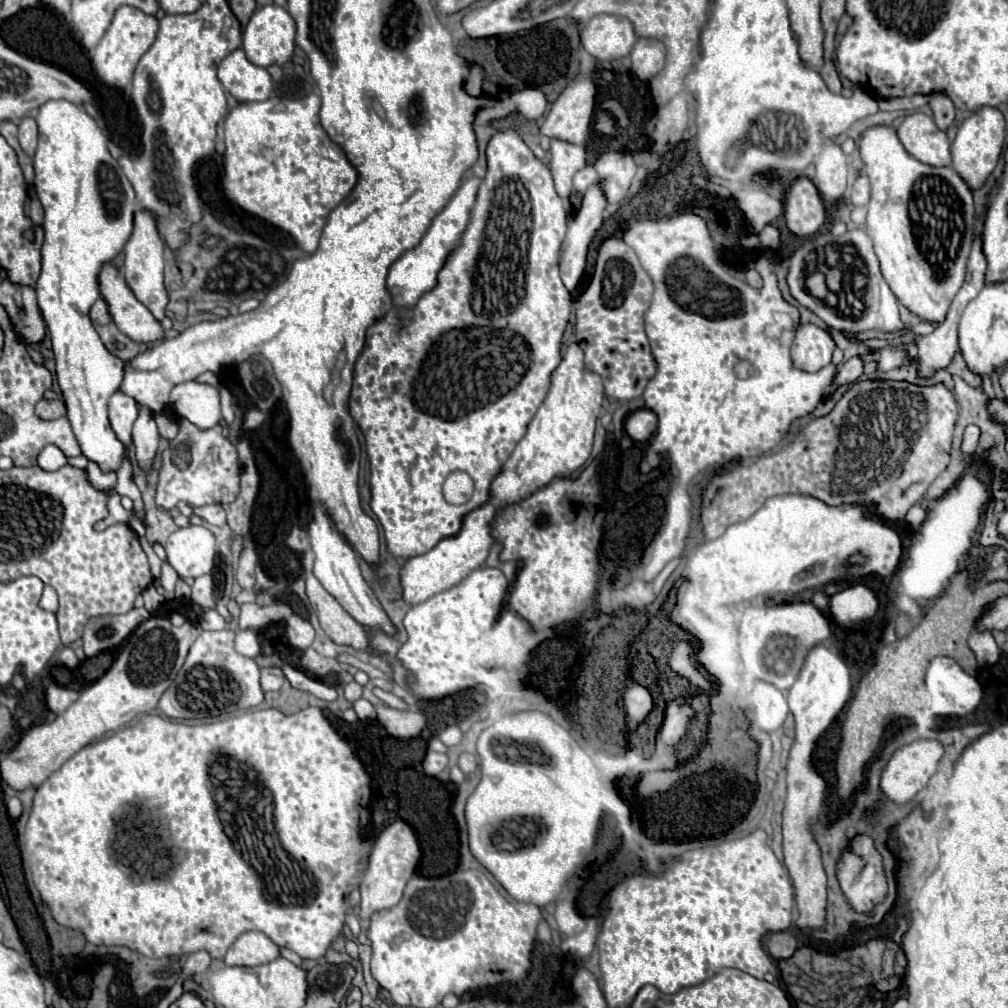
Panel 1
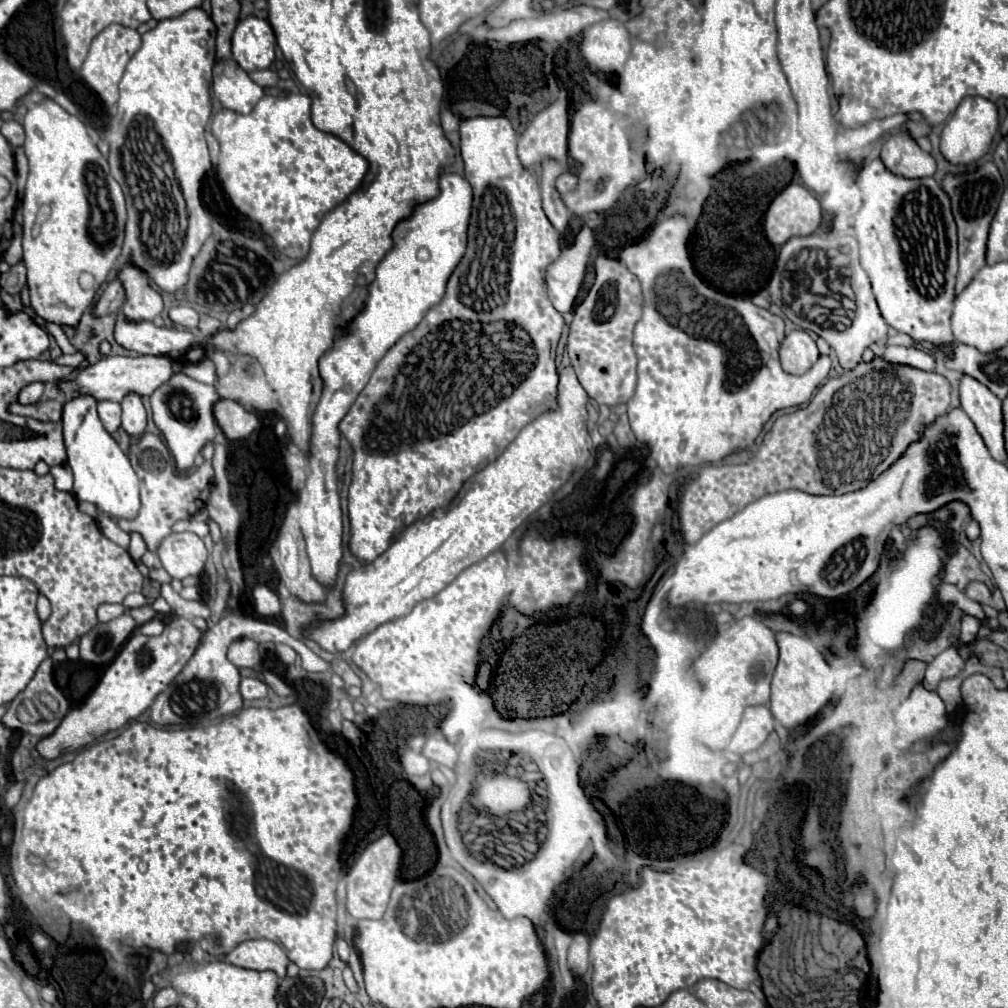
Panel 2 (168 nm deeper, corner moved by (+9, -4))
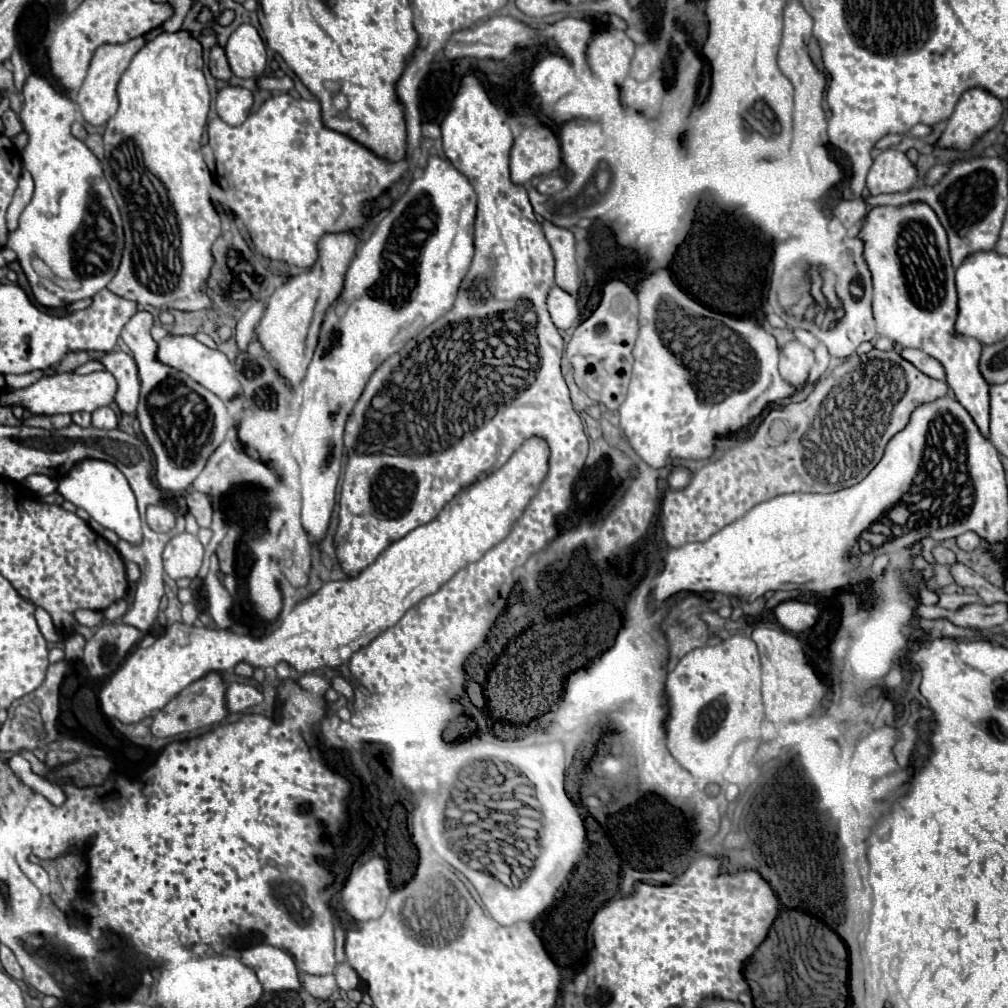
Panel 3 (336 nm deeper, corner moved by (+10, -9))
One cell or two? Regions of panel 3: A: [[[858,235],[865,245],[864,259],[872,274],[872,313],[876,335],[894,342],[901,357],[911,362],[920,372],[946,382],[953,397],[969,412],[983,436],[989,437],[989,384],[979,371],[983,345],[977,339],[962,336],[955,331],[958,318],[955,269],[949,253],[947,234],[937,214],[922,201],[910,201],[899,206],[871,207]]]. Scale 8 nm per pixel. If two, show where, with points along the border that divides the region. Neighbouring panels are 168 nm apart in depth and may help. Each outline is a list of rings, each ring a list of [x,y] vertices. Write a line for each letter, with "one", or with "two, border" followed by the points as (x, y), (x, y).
A: two, border (899, 348), (917, 348), (932, 355), (944, 370), (946, 381)

